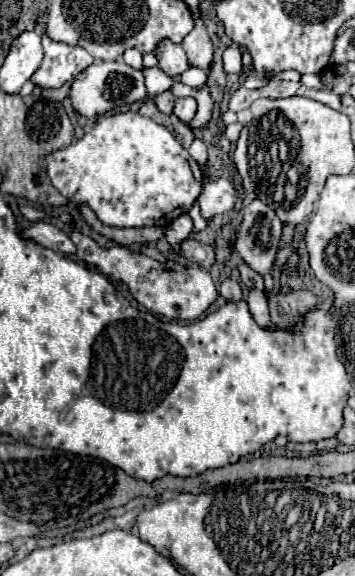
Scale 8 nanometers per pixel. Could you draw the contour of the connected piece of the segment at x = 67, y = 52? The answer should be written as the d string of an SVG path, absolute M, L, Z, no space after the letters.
M48 36L42 38L42 44L44 62L32 76L32 82L40 88L60 88L66 82L72 82L78 72L86 70L94 62L84 48L54 42Z

